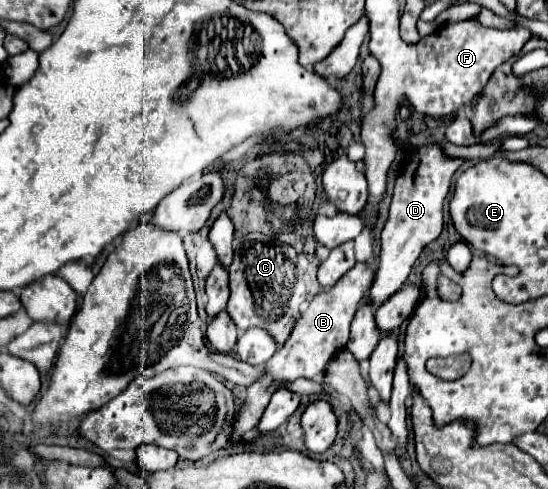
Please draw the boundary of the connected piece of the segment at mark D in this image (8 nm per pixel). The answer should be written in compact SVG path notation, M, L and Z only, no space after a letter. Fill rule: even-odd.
M423 144L411 152L405 170L395 182L389 218L381 232L381 264L375 284L369 292L369 304L381 306L389 300L407 280L421 250L433 242L443 230L443 202L451 188L451 178L463 164L463 158L451 158L443 152L441 144Z

